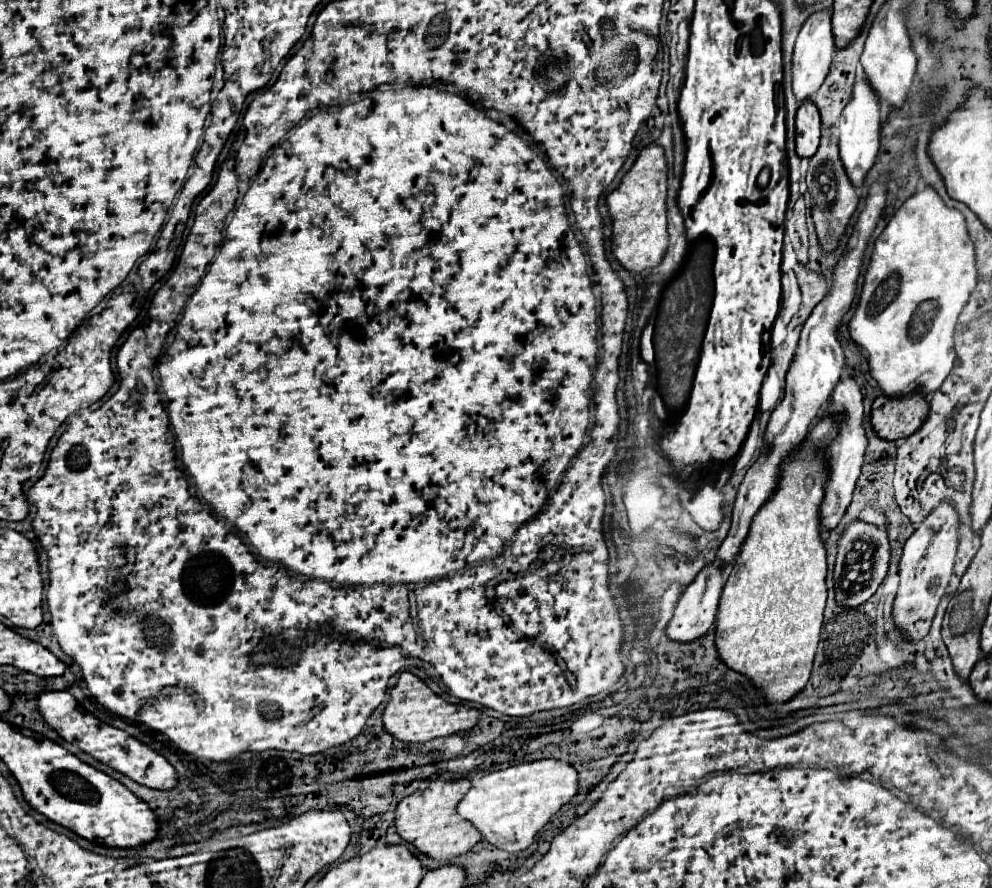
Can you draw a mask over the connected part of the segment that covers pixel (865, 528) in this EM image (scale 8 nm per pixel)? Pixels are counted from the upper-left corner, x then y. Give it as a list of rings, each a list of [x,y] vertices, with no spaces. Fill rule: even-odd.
[[[862,520],[850,522],[838,540],[838,554],[834,564],[836,604],[842,608],[856,608],[864,604],[886,578],[888,562],[890,562],[890,540],[888,540],[886,528],[880,528],[876,524],[868,524]],[[846,582],[850,584],[850,588],[842,586]]]

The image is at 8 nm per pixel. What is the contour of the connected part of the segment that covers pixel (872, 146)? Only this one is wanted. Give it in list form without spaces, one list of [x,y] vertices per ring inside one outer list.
[[[858,78],[854,84],[854,92],[850,102],[842,112],[842,120],[838,122],[838,146],[840,146],[840,160],[850,182],[860,188],[864,184],[866,174],[876,162],[876,154],[880,148],[880,100],[876,92],[870,88],[866,78]]]

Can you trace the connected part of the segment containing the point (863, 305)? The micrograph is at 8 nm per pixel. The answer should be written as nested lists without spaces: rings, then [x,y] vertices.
[[[924,188],[902,204],[902,208],[892,216],[884,232],[878,236],[864,276],[858,308],[848,322],[850,338],[864,348],[870,374],[886,396],[900,398],[918,390],[924,396],[932,396],[936,390],[940,390],[956,362],[952,342],[954,324],[974,288],[976,250],[968,236],[964,216],[958,210],[948,208],[936,190]]]

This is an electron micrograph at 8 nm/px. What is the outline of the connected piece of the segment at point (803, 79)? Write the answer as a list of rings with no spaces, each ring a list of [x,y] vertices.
[[[830,10],[812,14],[798,34],[796,48],[794,48],[794,60],[792,60],[792,92],[798,102],[810,100],[812,94],[816,94],[816,90],[822,86],[822,82],[830,70],[834,50],[836,50],[836,46],[834,46],[834,36],[832,36],[832,28],[830,28]]]

